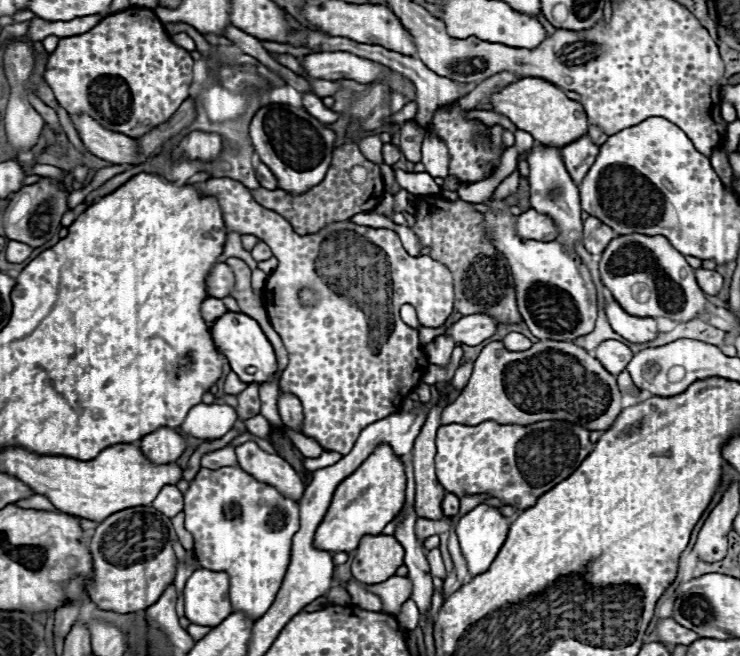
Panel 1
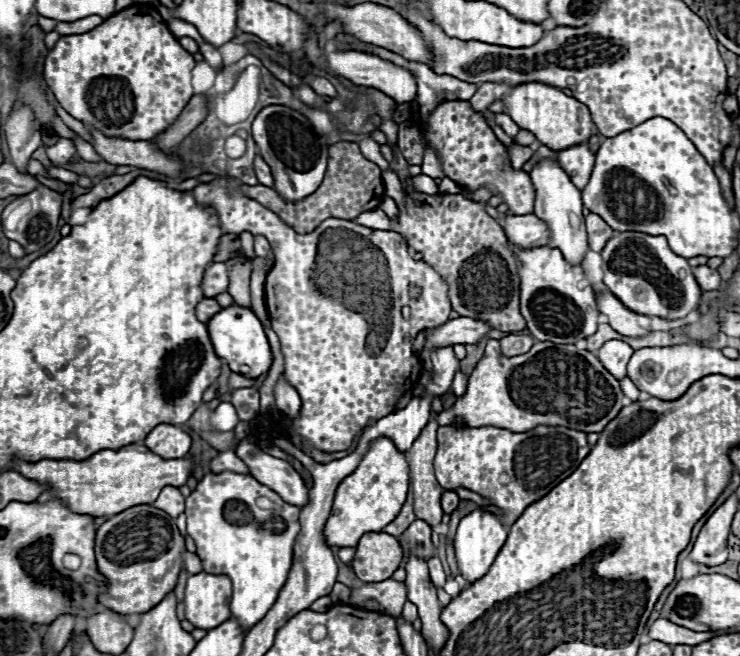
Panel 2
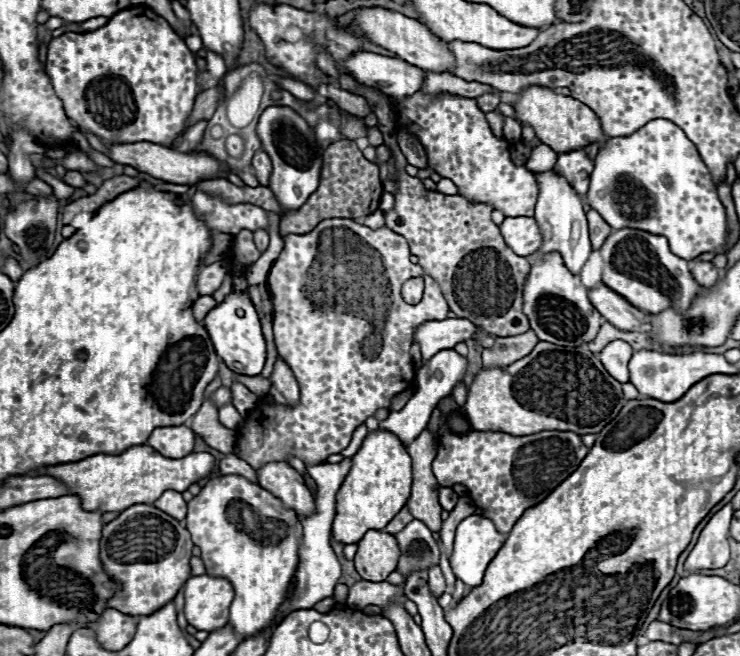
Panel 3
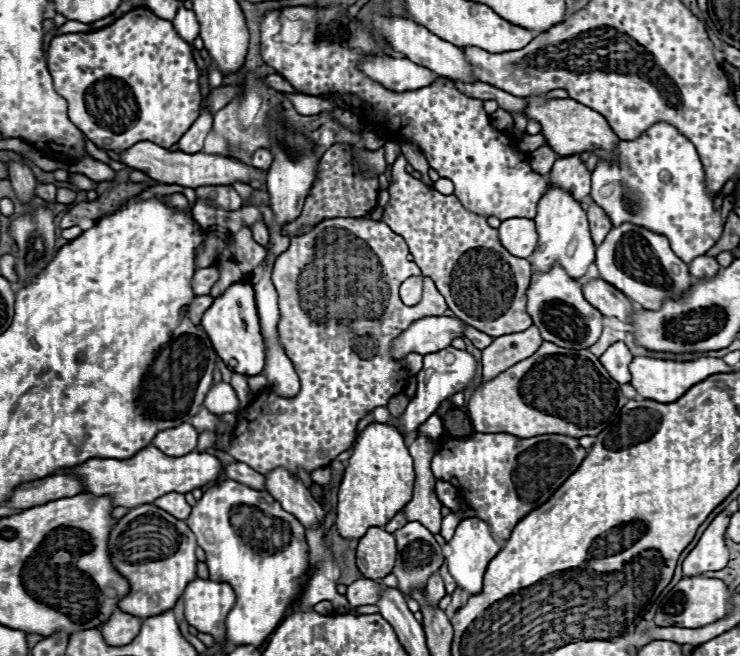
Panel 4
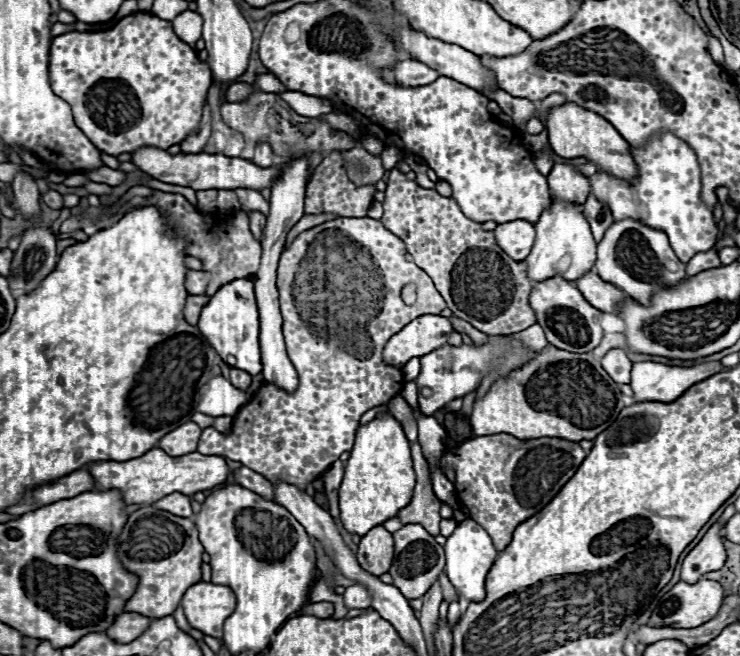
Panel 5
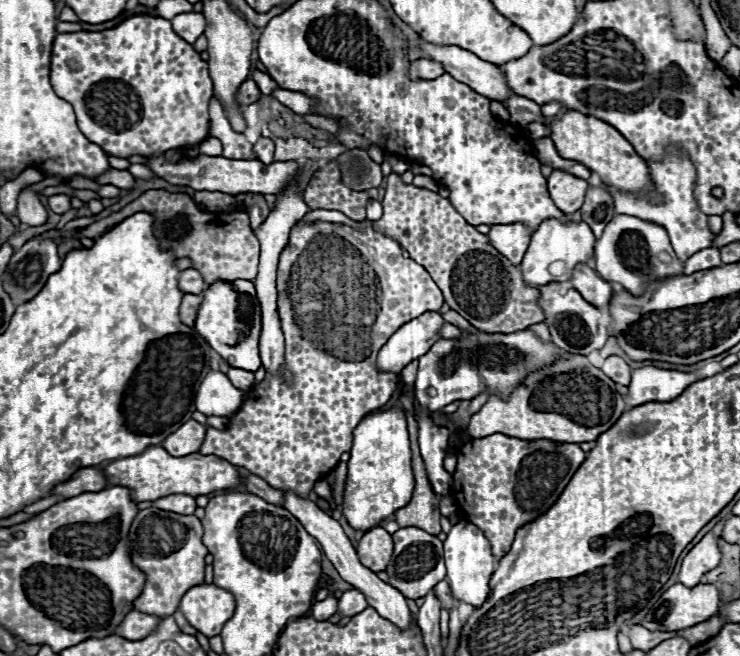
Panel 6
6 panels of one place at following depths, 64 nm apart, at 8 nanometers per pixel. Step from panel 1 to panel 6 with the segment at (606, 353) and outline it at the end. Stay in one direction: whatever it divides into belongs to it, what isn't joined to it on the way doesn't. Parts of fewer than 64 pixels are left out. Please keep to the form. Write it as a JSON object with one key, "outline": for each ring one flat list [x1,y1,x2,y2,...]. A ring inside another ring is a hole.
{"outline":[[610,356,604,360,604,366,602,366,604,374,608,374,608,378,612,378,616,384,622,384,622,386,628,386,630,384,630,366,618,358,618,356]]}

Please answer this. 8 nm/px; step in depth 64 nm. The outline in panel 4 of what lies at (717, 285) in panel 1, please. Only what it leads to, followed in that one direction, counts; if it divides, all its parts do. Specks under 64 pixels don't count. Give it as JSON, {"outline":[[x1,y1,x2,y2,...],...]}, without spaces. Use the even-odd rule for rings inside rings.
{"outline":[[696,256,692,262,690,262,690,274,694,278,704,278,704,276,714,276,716,272,720,270,716,258,712,256]]}

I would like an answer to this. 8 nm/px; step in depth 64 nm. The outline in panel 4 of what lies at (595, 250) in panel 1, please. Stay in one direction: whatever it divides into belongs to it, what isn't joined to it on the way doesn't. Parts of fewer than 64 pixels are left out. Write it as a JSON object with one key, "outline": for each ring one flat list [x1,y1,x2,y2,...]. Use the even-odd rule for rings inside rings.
{"outline":[[592,200,588,202,588,220,590,220,590,232,592,232,592,240,598,246,604,236,612,230,612,222,610,218,604,214,604,210,600,210,600,206,596,206]]}

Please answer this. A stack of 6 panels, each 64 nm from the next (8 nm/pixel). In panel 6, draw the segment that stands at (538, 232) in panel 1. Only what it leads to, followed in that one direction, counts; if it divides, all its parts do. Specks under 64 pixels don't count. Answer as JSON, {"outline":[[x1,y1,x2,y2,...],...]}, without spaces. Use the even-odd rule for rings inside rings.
{"outline":[[494,224,490,226,488,238,500,254,504,254,514,266,522,262,522,256,530,244,532,232,524,224]]}

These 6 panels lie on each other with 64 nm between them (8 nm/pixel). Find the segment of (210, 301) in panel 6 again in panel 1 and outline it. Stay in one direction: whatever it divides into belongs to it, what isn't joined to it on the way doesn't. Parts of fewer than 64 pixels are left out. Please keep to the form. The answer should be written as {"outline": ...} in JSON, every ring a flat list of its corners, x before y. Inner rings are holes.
{"outline":[[226,312,212,322,210,332,212,332,214,344,228,358,230,368,240,376,240,380,244,380,248,384,252,384,252,382,262,384,262,382,268,382,274,376,276,356,274,356,272,344,268,342,260,324,254,318,250,318,244,312],[250,370,256,370,256,372,250,372]]}

